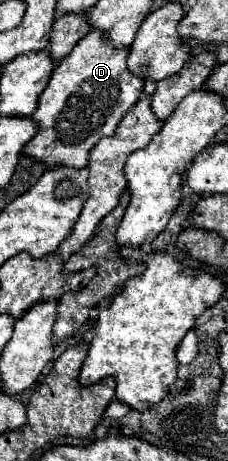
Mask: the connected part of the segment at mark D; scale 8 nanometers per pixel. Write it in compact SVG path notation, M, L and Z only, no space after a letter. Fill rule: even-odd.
M92 30L84 40L80 40L74 50L60 60L56 66L48 88L42 92L40 102L32 118L40 124L40 132L24 146L24 154L32 156L38 162L50 164L50 166L72 166L72 168L84 168L90 158L90 150L106 136L112 136L118 122L124 118L124 114L136 104L136 100L144 92L144 78L136 76L126 66L128 48L116 48L102 30Z

